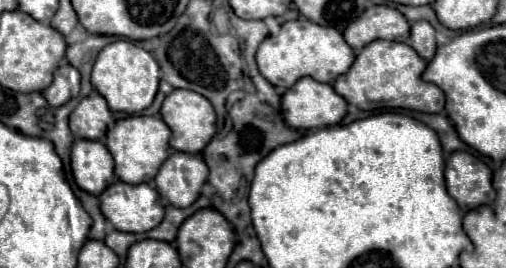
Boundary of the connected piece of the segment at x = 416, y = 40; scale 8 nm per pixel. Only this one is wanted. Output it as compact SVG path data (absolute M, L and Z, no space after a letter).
M415 21L411 25L411 37L409 37L409 45L425 59L431 61L437 49L435 43L435 29L427 23L427 21Z

